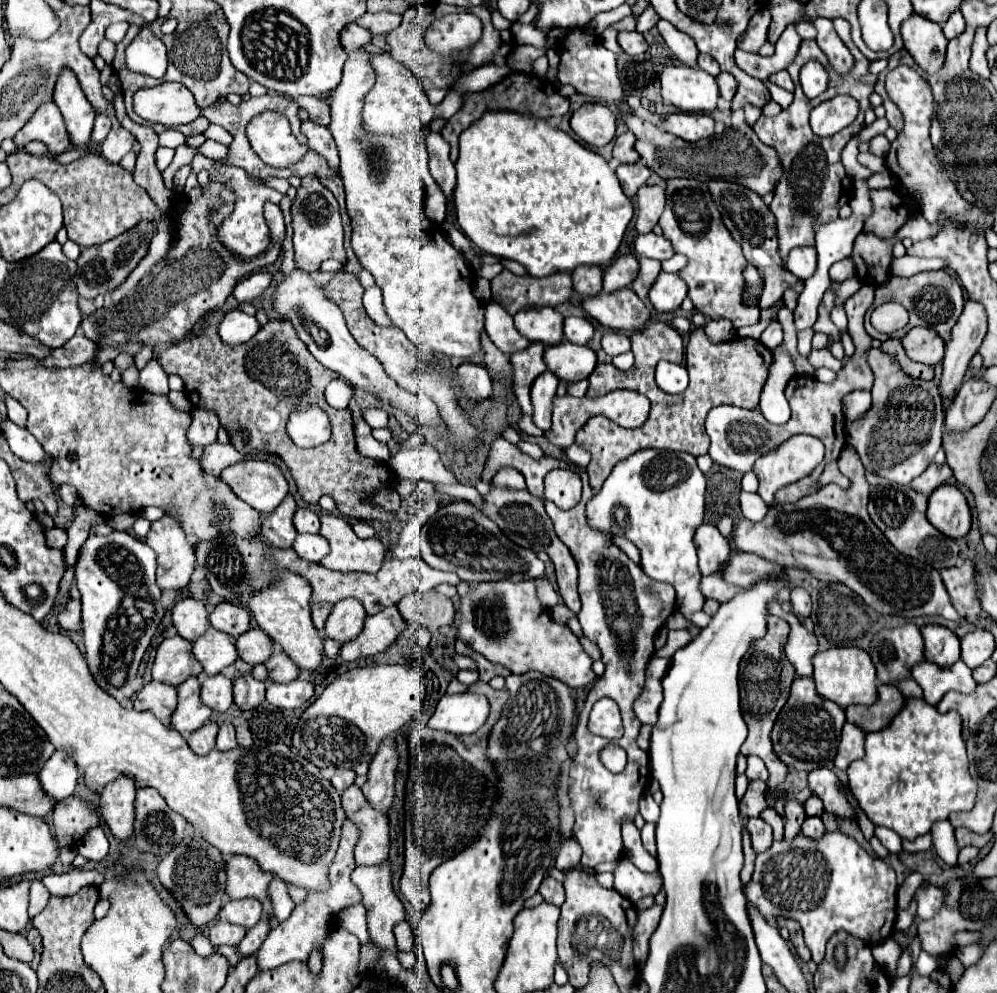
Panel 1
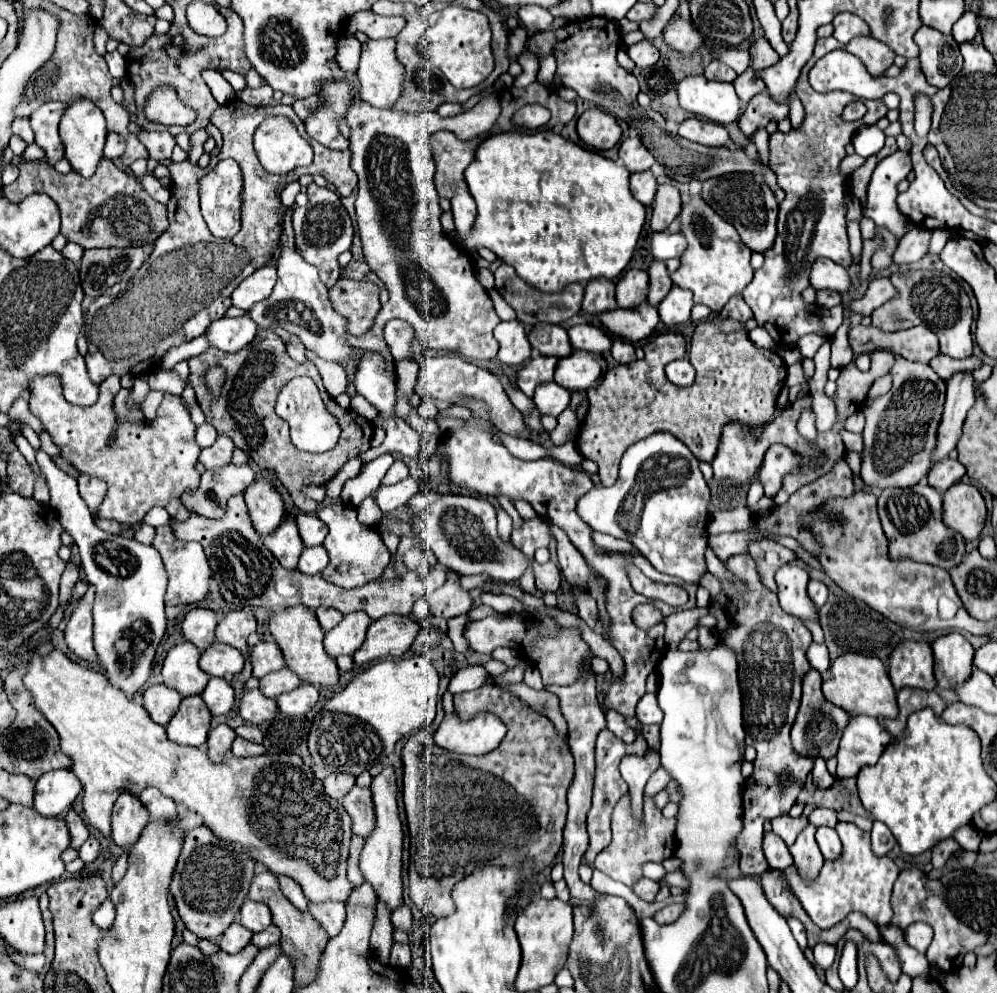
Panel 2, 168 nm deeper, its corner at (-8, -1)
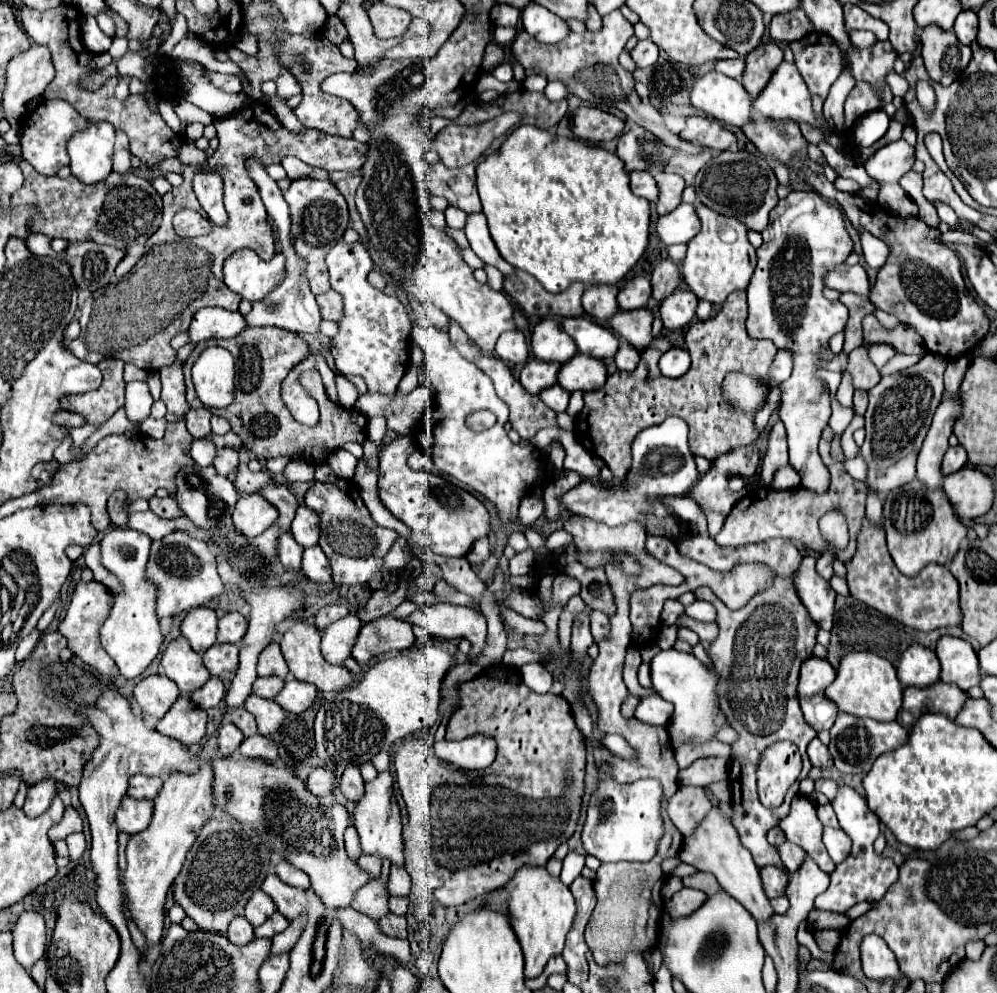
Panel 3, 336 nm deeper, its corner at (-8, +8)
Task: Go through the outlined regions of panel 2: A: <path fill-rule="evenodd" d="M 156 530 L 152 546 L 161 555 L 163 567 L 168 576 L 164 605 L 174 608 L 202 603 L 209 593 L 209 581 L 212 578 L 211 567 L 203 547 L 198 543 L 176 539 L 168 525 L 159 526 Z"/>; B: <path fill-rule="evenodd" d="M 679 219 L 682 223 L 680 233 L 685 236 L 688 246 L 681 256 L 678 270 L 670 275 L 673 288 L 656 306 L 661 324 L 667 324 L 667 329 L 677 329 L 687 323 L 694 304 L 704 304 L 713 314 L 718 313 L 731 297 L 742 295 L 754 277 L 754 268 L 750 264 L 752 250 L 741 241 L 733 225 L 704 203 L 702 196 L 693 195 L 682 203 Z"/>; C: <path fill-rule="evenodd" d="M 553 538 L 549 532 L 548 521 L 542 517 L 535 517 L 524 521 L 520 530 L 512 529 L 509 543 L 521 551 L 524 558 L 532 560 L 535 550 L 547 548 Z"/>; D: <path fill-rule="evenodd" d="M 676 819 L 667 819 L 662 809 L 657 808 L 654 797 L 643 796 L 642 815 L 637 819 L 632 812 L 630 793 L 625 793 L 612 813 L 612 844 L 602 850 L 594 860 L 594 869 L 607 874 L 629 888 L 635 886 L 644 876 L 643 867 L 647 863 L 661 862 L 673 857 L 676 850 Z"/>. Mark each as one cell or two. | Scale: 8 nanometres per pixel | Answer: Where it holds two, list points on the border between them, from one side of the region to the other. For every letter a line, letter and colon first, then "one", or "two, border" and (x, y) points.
A: one
B: two, border (674, 285), (688, 289), (691, 292), (694, 303)
C: one
D: one

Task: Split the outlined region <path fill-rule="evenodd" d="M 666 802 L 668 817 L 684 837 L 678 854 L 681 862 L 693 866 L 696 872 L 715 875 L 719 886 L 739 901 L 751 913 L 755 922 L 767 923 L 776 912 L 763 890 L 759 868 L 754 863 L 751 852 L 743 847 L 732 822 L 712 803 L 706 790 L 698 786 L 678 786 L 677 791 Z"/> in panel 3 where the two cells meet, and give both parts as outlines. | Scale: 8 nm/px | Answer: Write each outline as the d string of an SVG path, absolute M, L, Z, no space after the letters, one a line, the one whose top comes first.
M678 786L677 791L666 802L668 817L684 838L693 835L693 832L699 827L701 821L703 821L710 809L715 806L706 794L706 790L698 786Z
M717 805L710 809L693 835L684 838L678 858L681 859L681 862L693 866L696 872L708 872L715 875L719 886L736 901L739 901L758 924L767 923L776 914L770 899L763 890L759 868L754 863L751 852L743 847L738 831Z

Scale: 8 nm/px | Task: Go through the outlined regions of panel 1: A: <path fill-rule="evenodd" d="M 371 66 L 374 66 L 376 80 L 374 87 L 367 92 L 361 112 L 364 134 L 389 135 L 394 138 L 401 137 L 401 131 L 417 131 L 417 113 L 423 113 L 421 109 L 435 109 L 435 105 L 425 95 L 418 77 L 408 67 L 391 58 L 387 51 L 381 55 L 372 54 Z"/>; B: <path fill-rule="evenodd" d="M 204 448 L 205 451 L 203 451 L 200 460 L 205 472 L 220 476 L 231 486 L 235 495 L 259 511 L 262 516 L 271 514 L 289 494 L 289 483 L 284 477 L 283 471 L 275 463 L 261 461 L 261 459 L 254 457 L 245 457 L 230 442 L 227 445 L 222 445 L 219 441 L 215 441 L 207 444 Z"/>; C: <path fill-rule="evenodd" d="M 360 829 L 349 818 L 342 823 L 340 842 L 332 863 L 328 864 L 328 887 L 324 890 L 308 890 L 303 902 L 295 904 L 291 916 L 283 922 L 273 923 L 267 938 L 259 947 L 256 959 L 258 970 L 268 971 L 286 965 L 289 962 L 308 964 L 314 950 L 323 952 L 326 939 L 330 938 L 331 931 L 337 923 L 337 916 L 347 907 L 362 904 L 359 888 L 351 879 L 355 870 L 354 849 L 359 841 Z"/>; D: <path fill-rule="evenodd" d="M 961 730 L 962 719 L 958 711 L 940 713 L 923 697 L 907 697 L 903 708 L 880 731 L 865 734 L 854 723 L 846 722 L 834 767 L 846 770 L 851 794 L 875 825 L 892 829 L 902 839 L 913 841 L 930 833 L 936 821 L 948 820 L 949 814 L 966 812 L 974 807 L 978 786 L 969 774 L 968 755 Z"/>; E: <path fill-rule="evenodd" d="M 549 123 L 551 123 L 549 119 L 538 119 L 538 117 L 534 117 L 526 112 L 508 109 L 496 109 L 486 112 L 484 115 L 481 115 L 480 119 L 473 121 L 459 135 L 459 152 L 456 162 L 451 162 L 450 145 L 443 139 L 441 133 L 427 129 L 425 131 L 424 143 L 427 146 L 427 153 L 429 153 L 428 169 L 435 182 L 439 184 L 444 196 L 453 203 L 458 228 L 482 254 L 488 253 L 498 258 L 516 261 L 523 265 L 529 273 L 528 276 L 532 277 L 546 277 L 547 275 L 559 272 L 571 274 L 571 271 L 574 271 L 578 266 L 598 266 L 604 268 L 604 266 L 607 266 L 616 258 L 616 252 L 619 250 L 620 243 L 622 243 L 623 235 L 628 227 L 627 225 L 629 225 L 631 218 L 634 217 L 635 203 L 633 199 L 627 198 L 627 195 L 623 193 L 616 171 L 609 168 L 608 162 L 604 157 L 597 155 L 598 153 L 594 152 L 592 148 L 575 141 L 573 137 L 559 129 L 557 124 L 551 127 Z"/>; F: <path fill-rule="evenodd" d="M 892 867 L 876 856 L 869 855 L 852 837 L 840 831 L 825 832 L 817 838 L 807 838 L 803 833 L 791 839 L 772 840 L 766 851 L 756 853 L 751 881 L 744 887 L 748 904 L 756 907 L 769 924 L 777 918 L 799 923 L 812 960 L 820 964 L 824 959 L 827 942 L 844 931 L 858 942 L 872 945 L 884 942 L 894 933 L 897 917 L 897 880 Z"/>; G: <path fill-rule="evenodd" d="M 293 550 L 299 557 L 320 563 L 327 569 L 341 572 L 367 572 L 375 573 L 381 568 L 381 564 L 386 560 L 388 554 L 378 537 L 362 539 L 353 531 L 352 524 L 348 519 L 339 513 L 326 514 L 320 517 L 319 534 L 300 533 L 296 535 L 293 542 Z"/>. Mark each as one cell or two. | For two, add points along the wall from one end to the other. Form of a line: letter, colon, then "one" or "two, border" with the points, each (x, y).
A: one
B: two, border (244, 458), (228, 464), (219, 473), (220, 475)
C: one
D: two, border (866, 734), (863, 738), (863, 755), (855, 759), (845, 769)
E: two, border (454, 162), (455, 183), (451, 200)
F: one
G: two, border (319, 534), (326, 540), (329, 546), (328, 552), (320, 562)

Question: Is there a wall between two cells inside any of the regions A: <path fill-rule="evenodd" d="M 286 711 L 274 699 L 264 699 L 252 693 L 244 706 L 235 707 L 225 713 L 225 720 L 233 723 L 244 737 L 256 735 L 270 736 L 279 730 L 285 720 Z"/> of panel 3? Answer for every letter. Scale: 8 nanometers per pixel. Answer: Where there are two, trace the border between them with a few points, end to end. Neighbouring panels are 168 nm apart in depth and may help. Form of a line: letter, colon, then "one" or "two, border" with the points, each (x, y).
A: two, border (244, 706), (255, 719), (258, 731)

